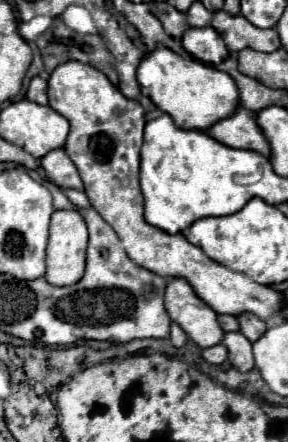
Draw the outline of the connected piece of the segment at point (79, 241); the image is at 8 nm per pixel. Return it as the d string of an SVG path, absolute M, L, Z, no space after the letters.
M56 210L50 220L50 240L46 248L46 282L54 286L72 286L84 274L88 230L84 218L76 210Z

